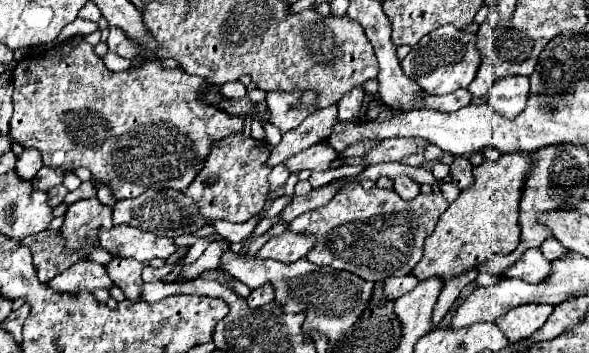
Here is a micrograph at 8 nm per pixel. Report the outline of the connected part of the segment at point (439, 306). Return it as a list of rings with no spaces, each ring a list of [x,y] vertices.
[[[474,268],[474,270],[470,270],[470,272],[466,272],[466,274],[460,274],[458,278],[448,280],[448,282],[444,284],[444,288],[442,288],[440,296],[438,296],[438,302],[436,302],[436,306],[434,306],[434,314],[432,314],[432,324],[434,324],[434,326],[432,326],[432,328],[438,328],[438,324],[442,322],[442,318],[446,316],[446,312],[452,308],[454,300],[456,300],[458,294],[462,292],[462,288],[468,286],[470,282],[474,282],[476,276],[478,276],[478,270]]]

